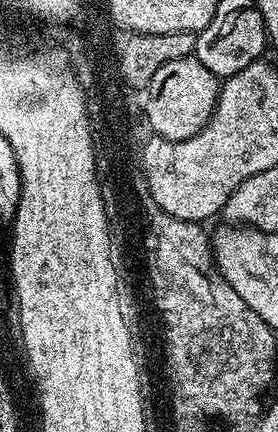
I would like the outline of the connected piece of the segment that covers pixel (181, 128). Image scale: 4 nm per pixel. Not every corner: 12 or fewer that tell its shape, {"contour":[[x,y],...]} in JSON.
{"contour":[[166,61],[142,99],[151,134],[175,143],[212,120],[221,80]]}

